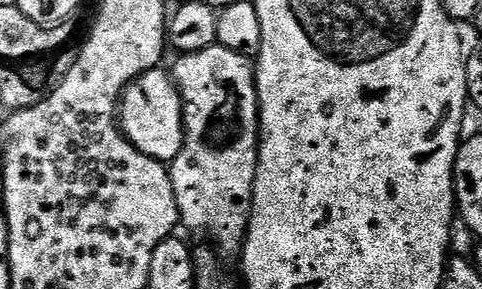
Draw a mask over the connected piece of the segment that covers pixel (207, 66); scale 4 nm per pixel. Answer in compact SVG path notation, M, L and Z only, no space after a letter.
M217 44L204 48L195 54L183 54L175 57L172 77L174 85L178 87L178 95L182 97L182 147L173 162L169 163L170 179L172 180L172 192L176 196L178 205L178 217L183 227L195 230L198 234L207 234L216 247L217 253L222 256L226 254L241 255L242 244L246 241L248 224L250 223L250 209L252 208L252 196L254 195L254 181L256 180L256 168L258 167L258 136L260 127L258 125L258 88L254 85L255 67L251 59L240 56L236 52L228 52L228 48Z

